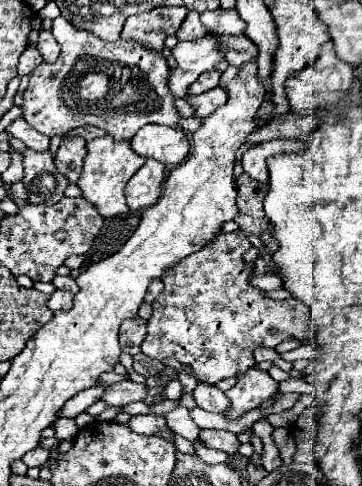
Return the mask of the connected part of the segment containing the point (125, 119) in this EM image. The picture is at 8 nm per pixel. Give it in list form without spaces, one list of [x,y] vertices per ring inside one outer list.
[[[58,16],[52,26],[56,42],[62,46],[60,58],[54,64],[40,64],[32,70],[30,84],[24,90],[24,118],[26,122],[46,136],[62,136],[78,126],[98,126],[112,134],[116,140],[130,140],[146,124],[164,124],[170,128],[180,128],[180,114],[174,106],[174,94],[168,86],[170,68],[166,58],[158,52],[150,52],[140,44],[130,44],[124,40],[102,42],[86,30],[76,30],[68,20]]]

